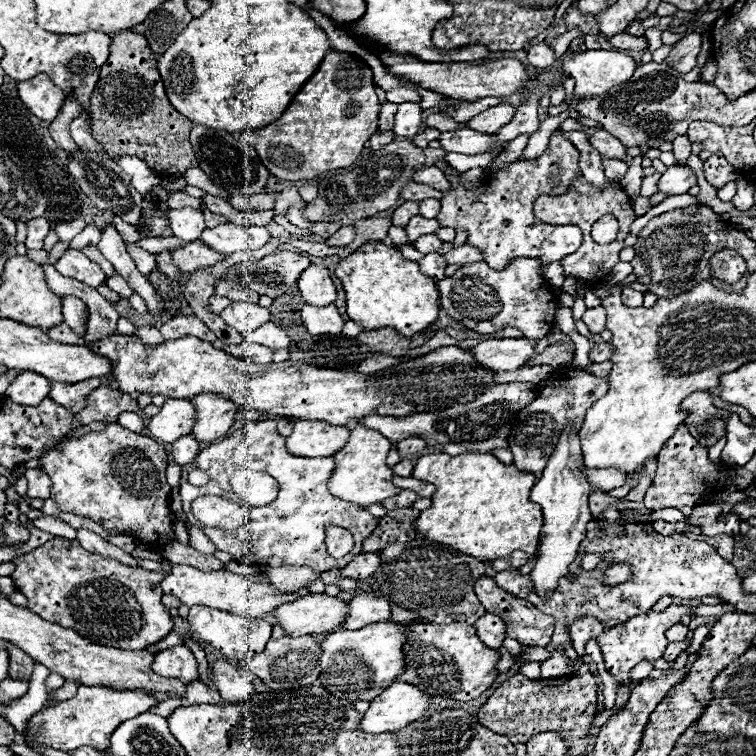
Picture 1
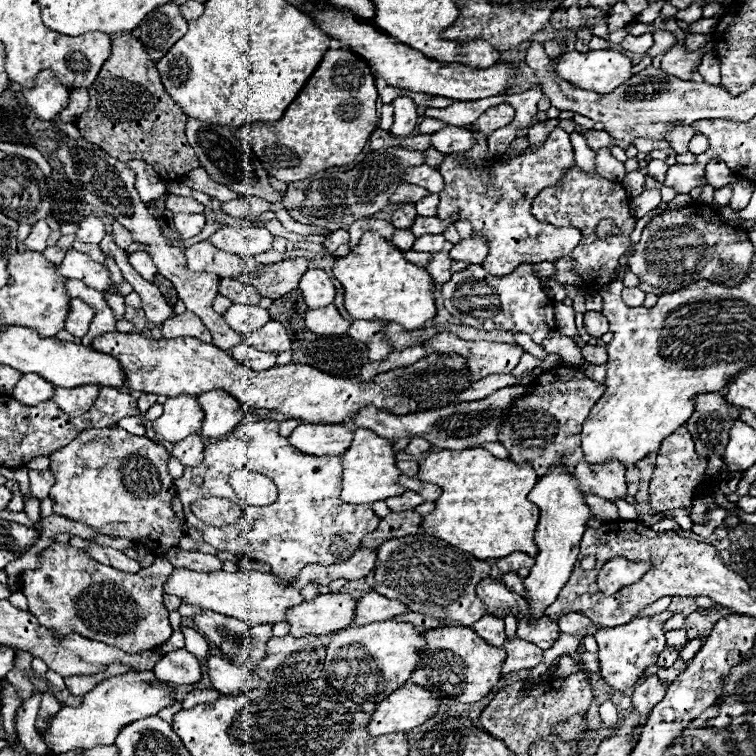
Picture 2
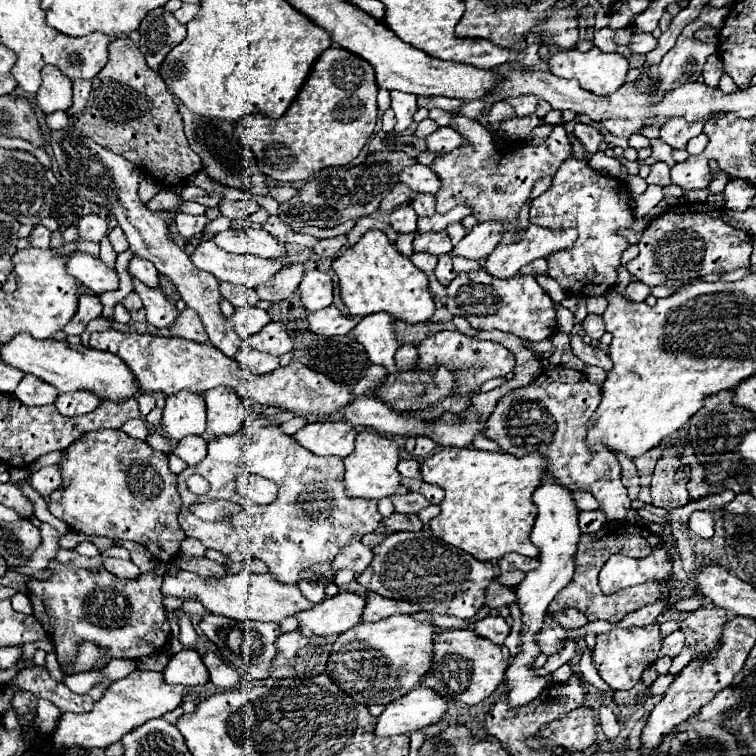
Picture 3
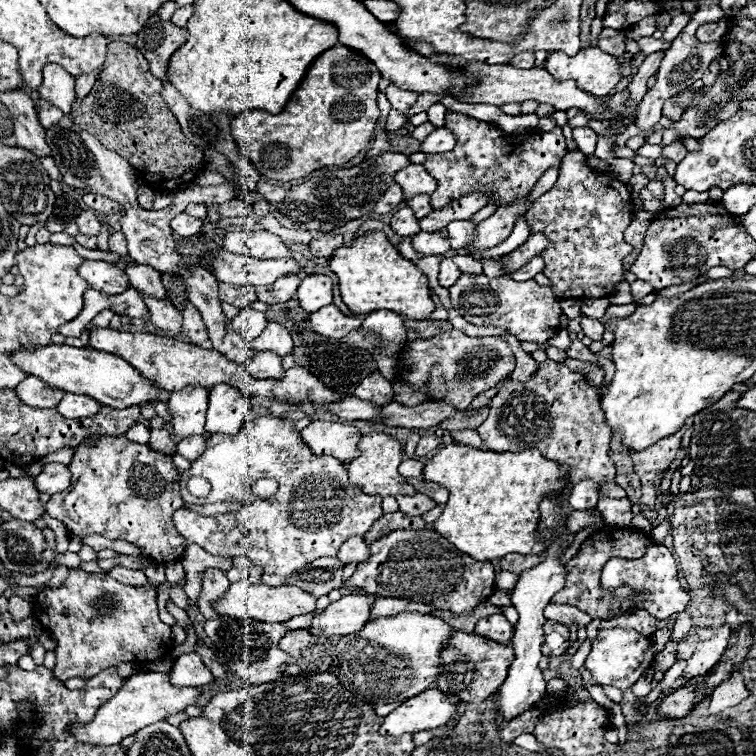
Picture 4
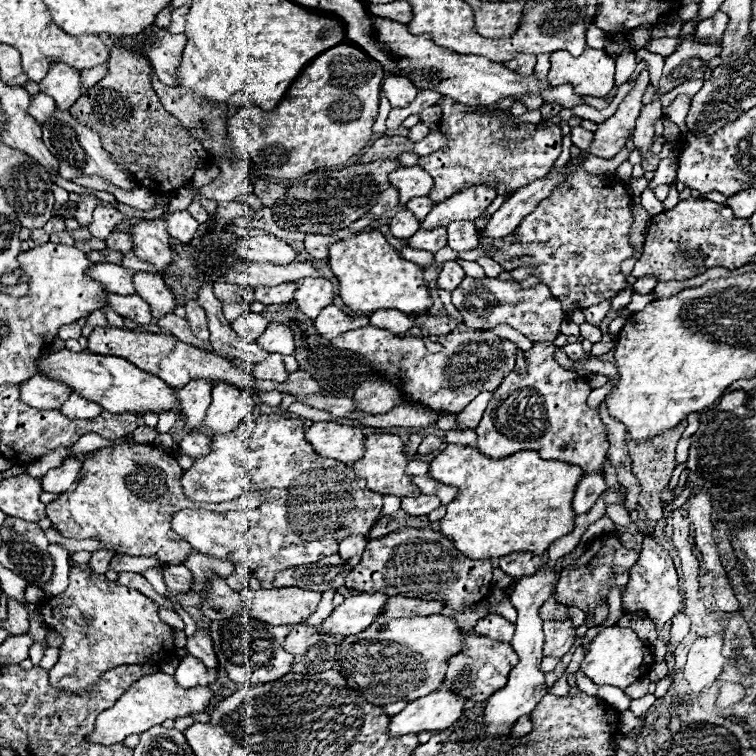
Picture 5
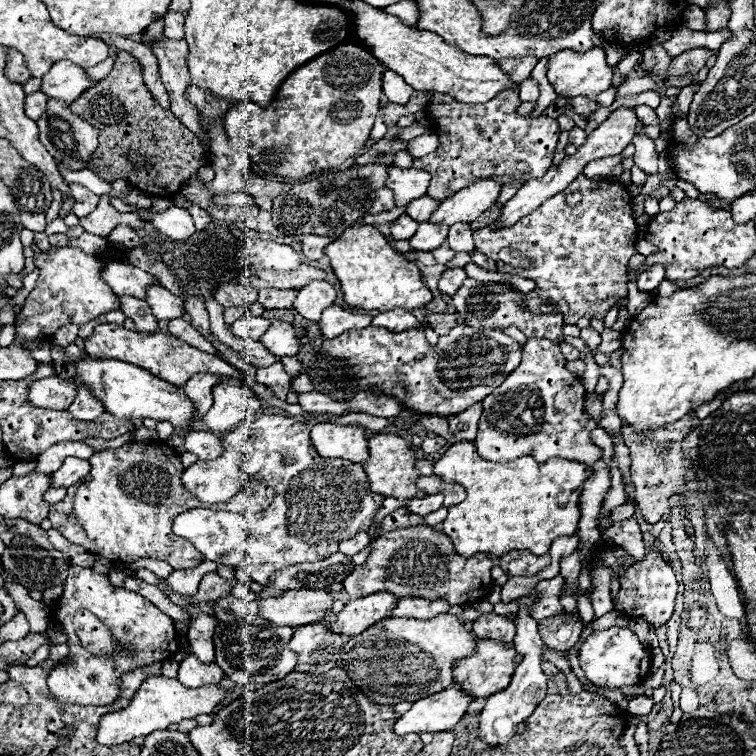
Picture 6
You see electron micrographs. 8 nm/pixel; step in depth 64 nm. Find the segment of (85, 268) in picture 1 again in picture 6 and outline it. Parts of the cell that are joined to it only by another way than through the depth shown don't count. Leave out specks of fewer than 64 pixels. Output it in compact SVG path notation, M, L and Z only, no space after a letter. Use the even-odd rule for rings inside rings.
M110 262L102 272L104 282L112 286L112 290L118 296L134 296L134 298L146 298L146 292L150 286L160 284L156 276L124 264L124 262Z

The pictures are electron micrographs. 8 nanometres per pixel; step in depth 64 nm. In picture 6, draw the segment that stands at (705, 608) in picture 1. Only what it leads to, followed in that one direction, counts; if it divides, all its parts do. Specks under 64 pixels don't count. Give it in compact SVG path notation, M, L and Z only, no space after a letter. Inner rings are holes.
M608 628L600 632L592 632L580 646L580 666L586 678L594 686L622 688L640 684L650 672L650 652L638 642L636 634L628 628Z

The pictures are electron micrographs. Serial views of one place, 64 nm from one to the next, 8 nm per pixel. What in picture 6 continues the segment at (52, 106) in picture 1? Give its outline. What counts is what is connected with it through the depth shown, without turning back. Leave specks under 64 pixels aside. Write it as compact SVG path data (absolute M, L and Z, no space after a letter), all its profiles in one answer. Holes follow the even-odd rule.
M60 60L42 78L42 92L50 98L60 98L62 102L74 102L84 90L94 84L98 82L94 82L84 68L68 60Z

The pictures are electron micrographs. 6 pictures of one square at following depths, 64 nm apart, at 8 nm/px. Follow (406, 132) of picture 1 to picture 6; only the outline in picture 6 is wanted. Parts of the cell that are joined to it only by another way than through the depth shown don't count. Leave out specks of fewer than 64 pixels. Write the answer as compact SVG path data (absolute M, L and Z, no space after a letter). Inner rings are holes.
M386 70L382 76L382 92L390 102L408 104L414 90L398 74L392 74L392 70Z

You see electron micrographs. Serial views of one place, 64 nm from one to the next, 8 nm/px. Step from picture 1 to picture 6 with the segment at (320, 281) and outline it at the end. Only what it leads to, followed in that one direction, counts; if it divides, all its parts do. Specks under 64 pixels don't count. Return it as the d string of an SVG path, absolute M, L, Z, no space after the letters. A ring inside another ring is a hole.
M310 282L308 286L304 286L294 302L294 308L298 310L298 314L302 314L306 320L318 322L322 312L332 306L336 300L336 290L332 284L328 282Z

